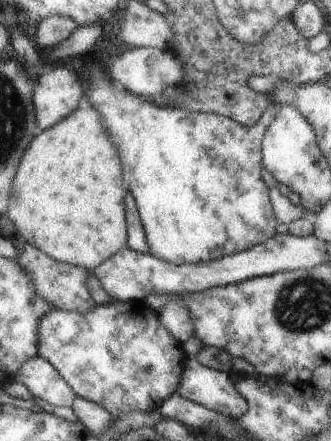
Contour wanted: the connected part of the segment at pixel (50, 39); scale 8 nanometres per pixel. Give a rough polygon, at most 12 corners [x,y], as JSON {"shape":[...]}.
{"shape":[[48,16],[36,24],[32,37],[48,49],[70,37],[77,23]]}

